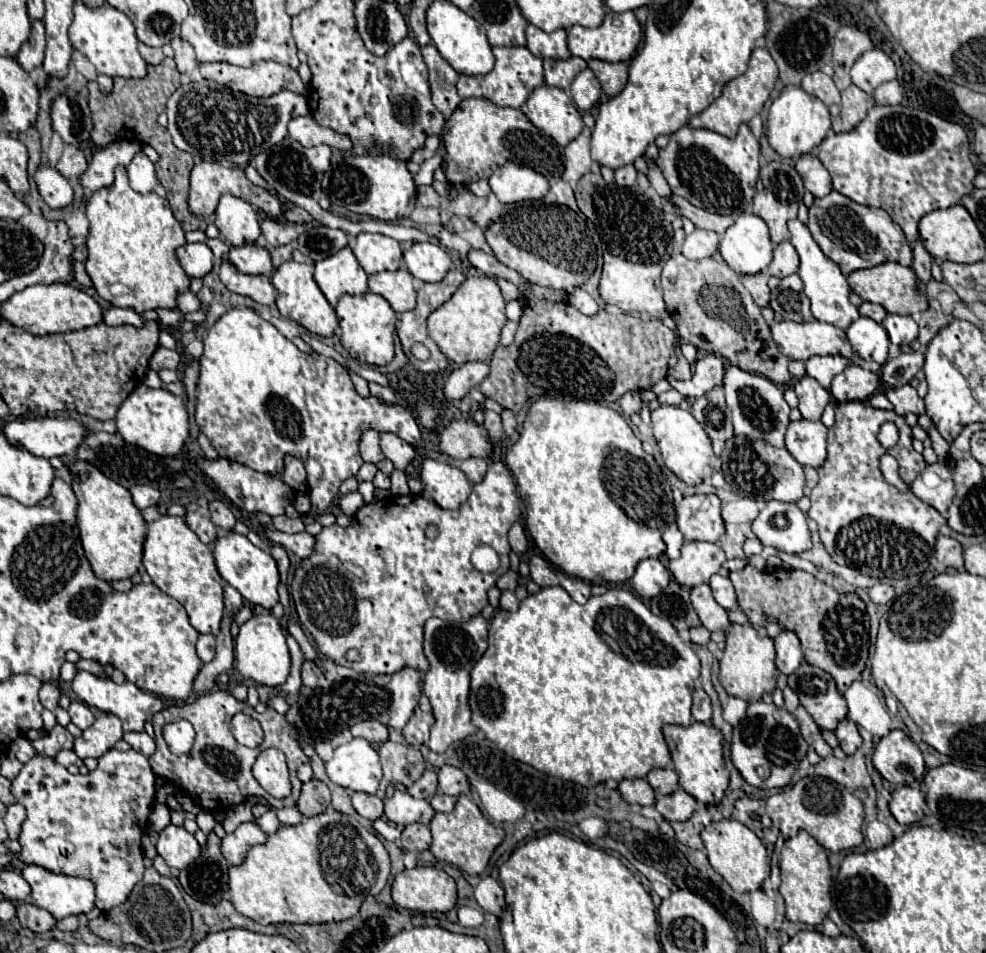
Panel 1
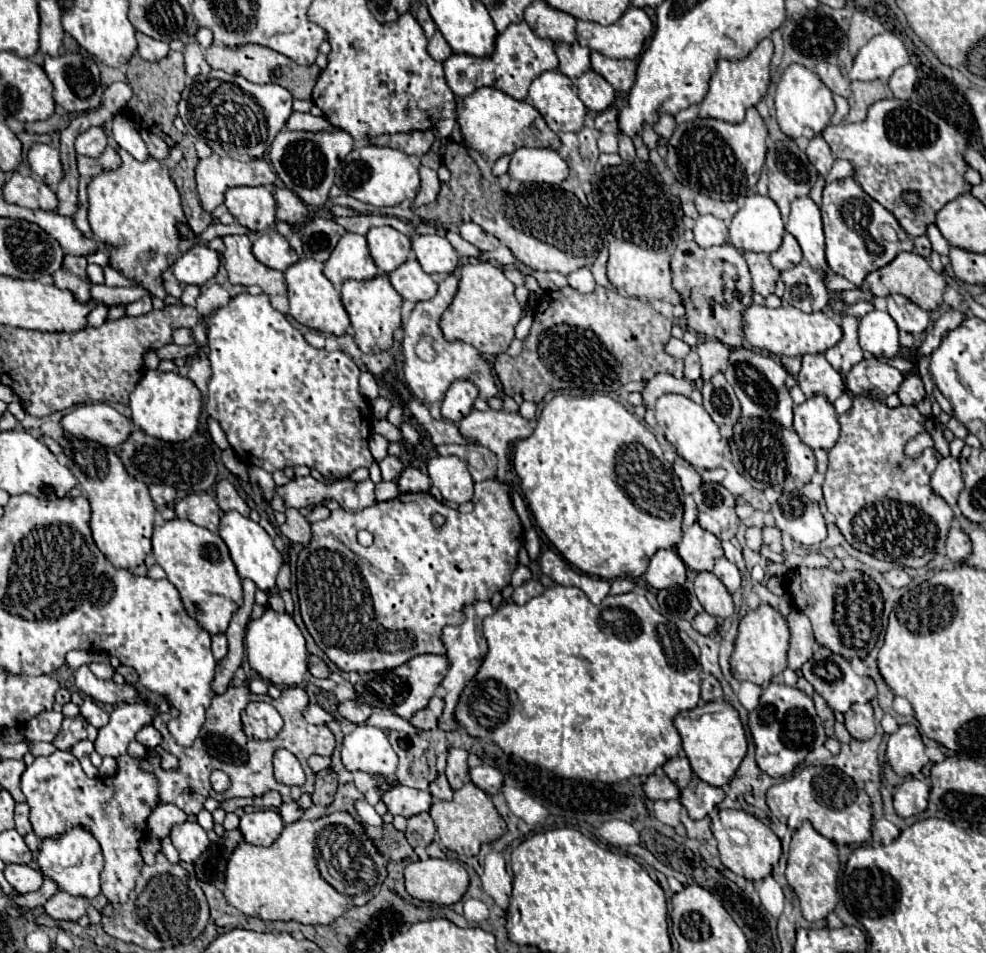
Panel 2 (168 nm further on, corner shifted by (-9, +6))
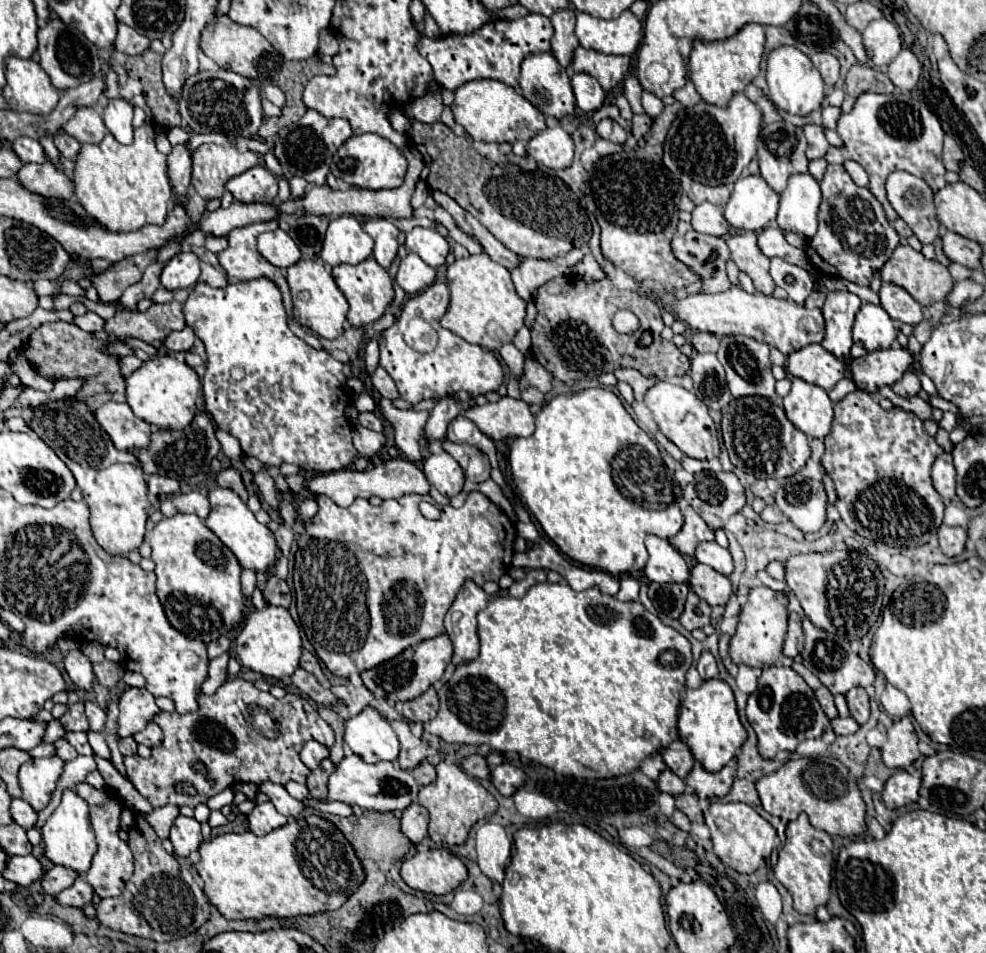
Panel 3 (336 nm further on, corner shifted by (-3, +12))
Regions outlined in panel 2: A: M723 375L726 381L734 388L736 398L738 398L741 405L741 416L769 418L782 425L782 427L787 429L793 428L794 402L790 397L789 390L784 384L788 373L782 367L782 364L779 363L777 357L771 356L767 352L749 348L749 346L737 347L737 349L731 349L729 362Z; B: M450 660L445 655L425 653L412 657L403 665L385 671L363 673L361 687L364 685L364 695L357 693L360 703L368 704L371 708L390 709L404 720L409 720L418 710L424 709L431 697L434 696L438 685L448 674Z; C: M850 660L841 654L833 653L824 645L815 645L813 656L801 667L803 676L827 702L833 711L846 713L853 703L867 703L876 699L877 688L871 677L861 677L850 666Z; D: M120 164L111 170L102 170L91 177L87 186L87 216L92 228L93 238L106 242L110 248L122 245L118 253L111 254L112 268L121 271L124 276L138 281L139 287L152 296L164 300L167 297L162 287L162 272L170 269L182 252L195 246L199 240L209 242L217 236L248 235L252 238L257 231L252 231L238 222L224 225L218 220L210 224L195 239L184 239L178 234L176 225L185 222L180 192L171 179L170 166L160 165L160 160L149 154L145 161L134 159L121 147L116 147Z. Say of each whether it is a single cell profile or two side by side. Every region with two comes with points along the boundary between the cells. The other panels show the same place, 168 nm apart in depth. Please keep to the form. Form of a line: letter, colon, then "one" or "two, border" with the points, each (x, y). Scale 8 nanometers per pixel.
A: one
B: one
C: one
D: one

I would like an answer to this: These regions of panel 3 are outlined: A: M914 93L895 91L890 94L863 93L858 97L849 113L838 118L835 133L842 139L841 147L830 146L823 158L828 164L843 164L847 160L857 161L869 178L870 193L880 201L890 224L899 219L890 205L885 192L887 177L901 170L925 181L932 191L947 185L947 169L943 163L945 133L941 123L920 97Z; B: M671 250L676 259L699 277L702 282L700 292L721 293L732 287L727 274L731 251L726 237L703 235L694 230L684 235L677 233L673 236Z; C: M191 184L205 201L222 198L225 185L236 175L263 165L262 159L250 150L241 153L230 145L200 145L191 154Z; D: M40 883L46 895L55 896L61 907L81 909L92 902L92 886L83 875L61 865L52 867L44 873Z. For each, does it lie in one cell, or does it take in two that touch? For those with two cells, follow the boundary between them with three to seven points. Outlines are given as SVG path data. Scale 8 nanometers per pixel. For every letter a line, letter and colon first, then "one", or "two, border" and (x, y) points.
A: one
B: one
C: one
D: two, border (78, 875), (69, 886), (54, 895)

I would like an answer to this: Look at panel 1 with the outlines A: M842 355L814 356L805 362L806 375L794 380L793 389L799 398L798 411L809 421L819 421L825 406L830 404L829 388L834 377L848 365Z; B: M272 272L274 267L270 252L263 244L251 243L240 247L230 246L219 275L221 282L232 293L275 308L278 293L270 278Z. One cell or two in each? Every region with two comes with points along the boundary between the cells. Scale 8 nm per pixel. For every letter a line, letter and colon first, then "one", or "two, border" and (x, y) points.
A: two, border (806, 373), (817, 381), (828, 390)
B: two, border (224, 260), (230, 262), (240, 272), (250, 274), (263, 273), (269, 276)

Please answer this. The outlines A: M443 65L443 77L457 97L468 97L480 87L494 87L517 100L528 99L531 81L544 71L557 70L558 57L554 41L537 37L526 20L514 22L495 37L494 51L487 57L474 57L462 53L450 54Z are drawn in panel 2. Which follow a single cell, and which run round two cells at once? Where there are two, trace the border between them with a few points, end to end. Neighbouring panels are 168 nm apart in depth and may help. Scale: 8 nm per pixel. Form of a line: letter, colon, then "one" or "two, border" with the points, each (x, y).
A: one

